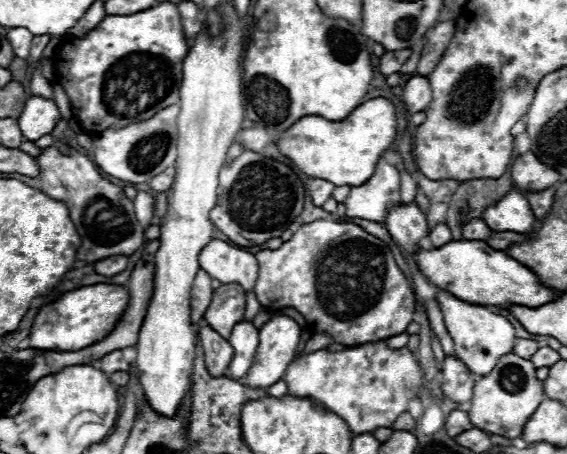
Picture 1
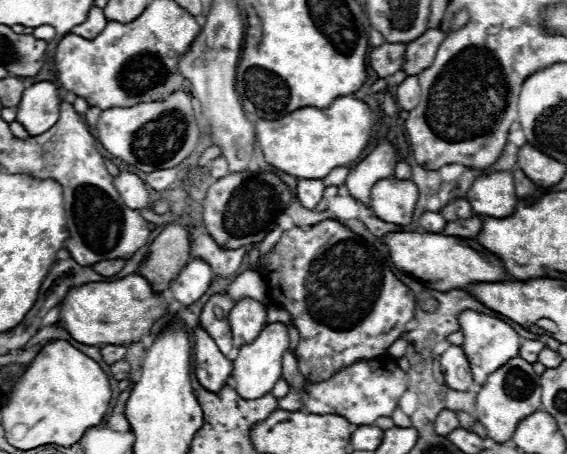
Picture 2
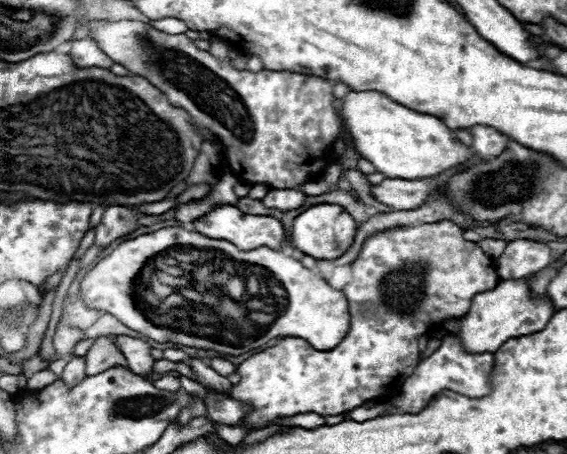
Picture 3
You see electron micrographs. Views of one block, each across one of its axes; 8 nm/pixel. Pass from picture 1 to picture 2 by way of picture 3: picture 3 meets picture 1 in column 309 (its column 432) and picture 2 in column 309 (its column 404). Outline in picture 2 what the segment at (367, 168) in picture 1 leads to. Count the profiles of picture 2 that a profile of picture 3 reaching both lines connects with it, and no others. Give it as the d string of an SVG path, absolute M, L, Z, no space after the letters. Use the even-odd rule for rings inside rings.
M344 96L326 110L300 108L280 120L258 120L256 136L264 158L274 168L300 180L316 180L338 166L348 166L360 158L373 135L376 114L362 100Z

